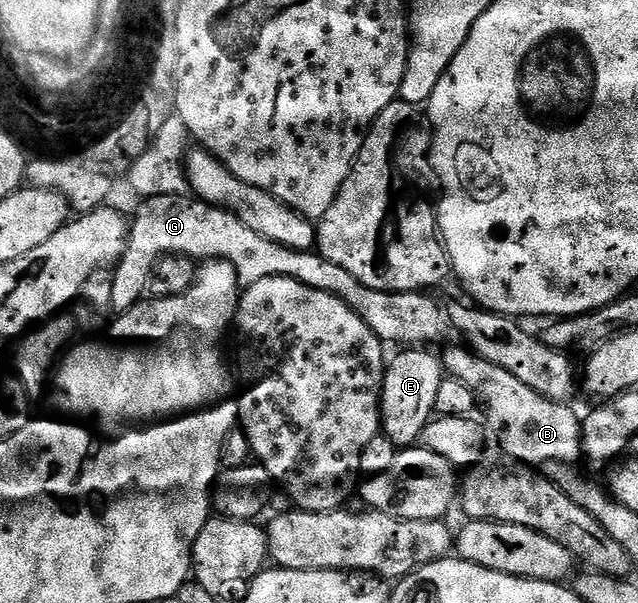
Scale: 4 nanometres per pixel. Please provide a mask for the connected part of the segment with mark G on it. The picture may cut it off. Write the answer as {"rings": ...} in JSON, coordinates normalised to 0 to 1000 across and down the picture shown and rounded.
{"rings":[[[262,322],[229,328],[223,335],[213,360],[204,362],[205,388],[199,398],[196,416],[190,430],[179,441],[174,461],[177,463],[177,514],[182,521],[197,519],[210,506],[226,498],[230,486],[230,471],[237,466],[237,451],[245,436],[254,426],[266,420],[287,420],[293,426],[307,430],[329,430],[332,433],[357,433],[371,449],[376,474],[386,476],[403,469],[408,463],[423,459],[451,459],[478,469],[478,476],[491,476],[497,483],[520,486],[528,496],[534,496],[572,536],[592,556],[602,569],[621,566],[625,575],[663,575],[669,566],[694,566],[701,557],[708,557],[710,544],[707,526],[699,511],[676,494],[668,484],[655,486],[611,486],[610,483],[591,483],[585,476],[572,476],[566,463],[547,456],[541,443],[528,443],[528,436],[516,436],[498,416],[484,413],[455,413],[440,403],[431,403],[428,396],[415,396],[415,390],[403,390],[403,383],[384,376],[378,363],[371,363],[368,353],[357,347],[346,347],[340,340],[329,340],[324,333],[315,333],[310,327],[295,322]]]}

